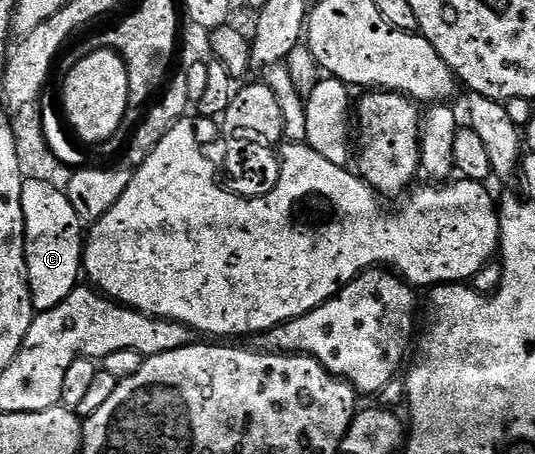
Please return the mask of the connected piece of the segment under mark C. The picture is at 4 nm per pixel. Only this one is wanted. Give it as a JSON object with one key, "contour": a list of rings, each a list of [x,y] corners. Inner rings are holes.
{"contour":[[[27,179],[23,183],[22,209],[26,227],[26,281],[30,284],[30,297],[34,303],[35,313],[47,312],[60,302],[64,302],[64,298],[68,298],[68,294],[72,294],[72,290],[79,287],[80,277],[84,272],[84,225],[78,219],[76,210],[72,210],[72,202],[68,202],[65,191],[57,189],[48,181]]]}

